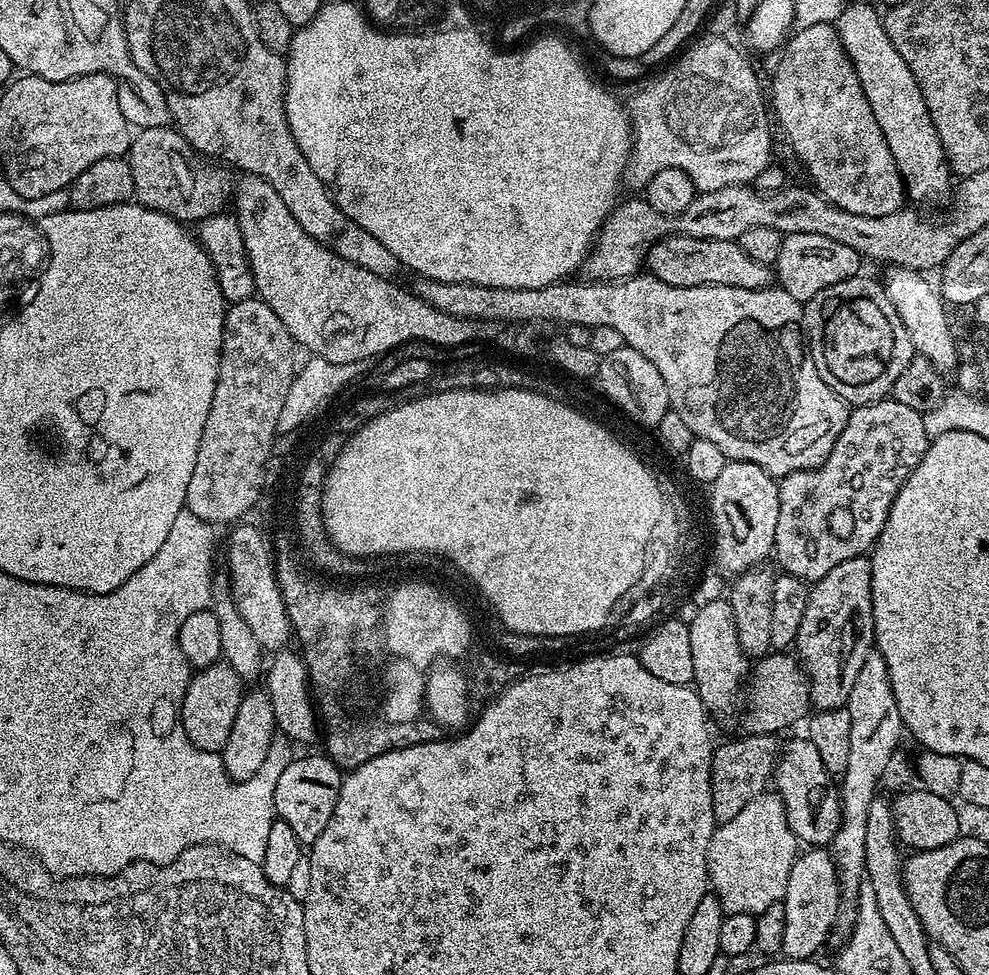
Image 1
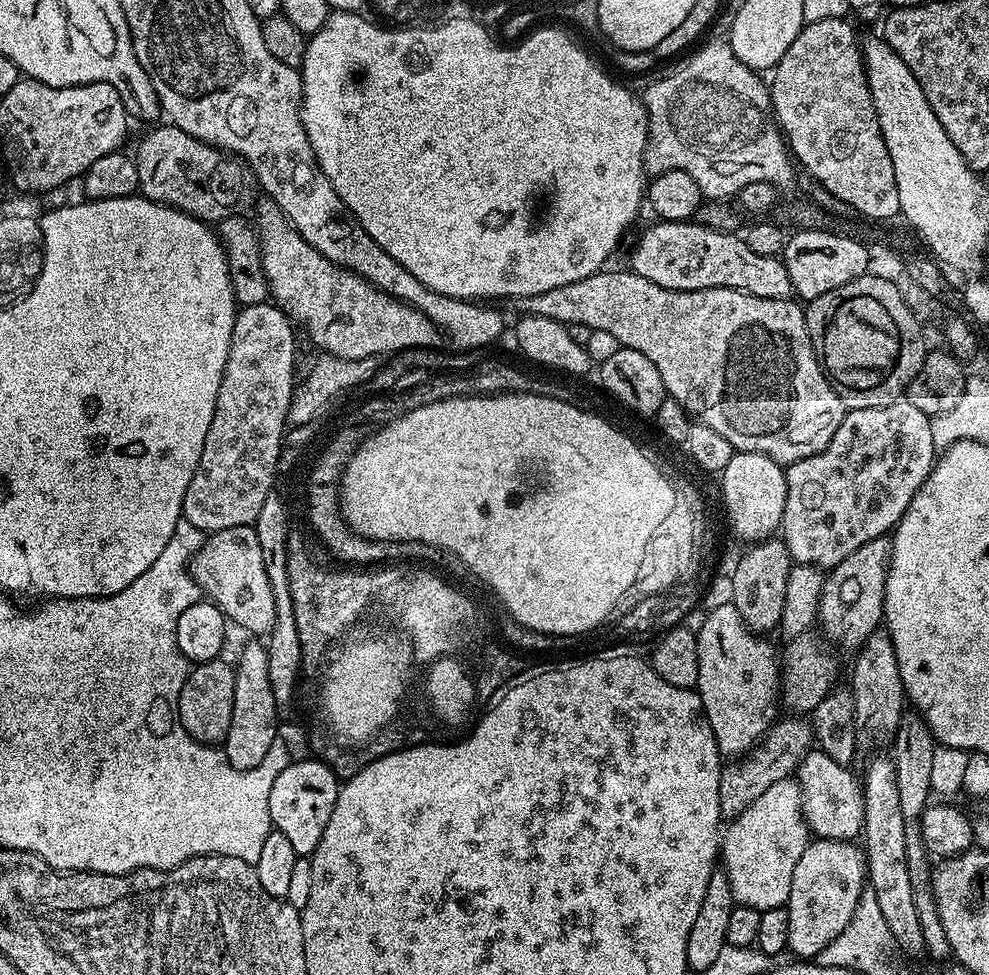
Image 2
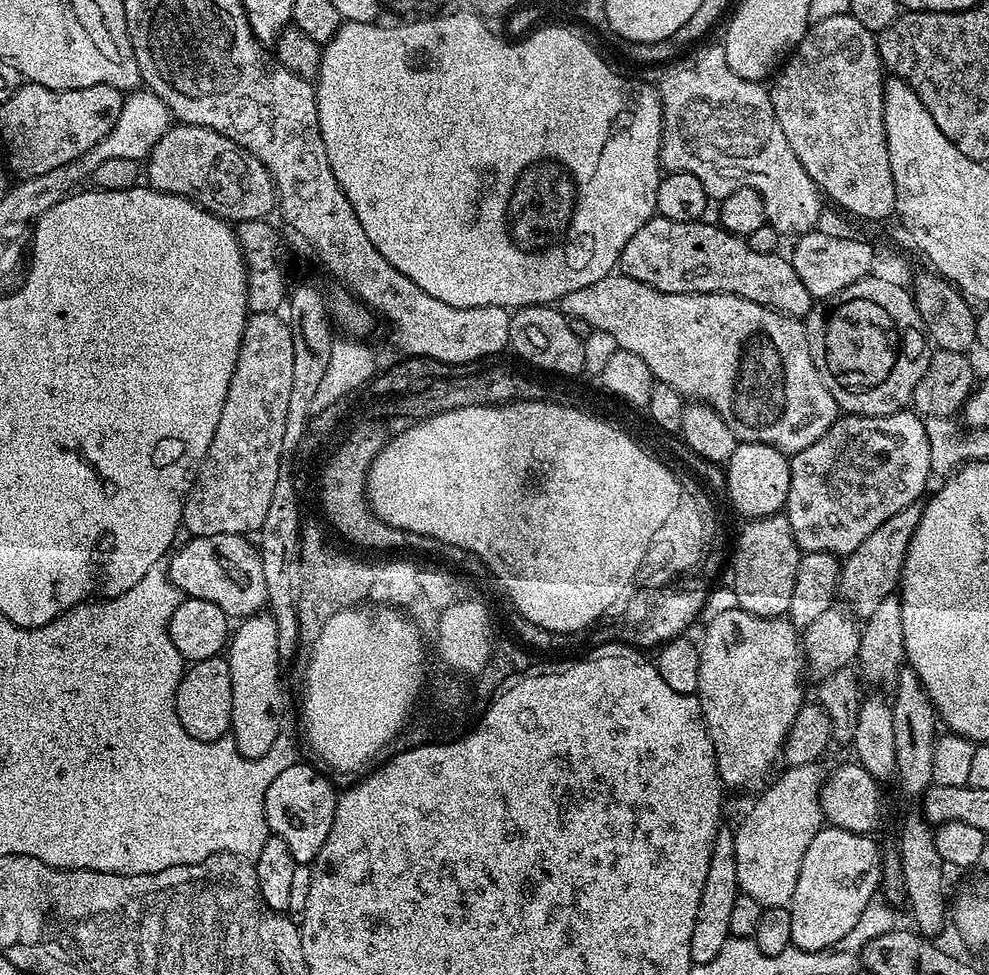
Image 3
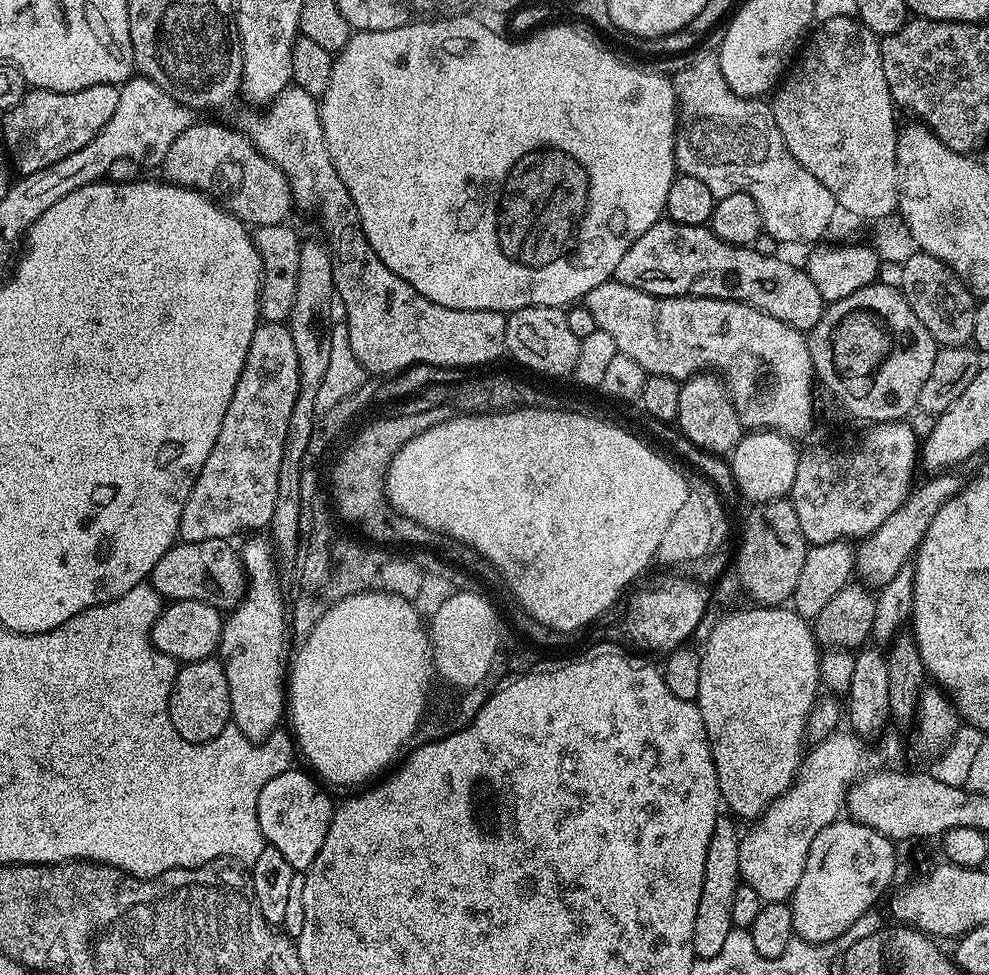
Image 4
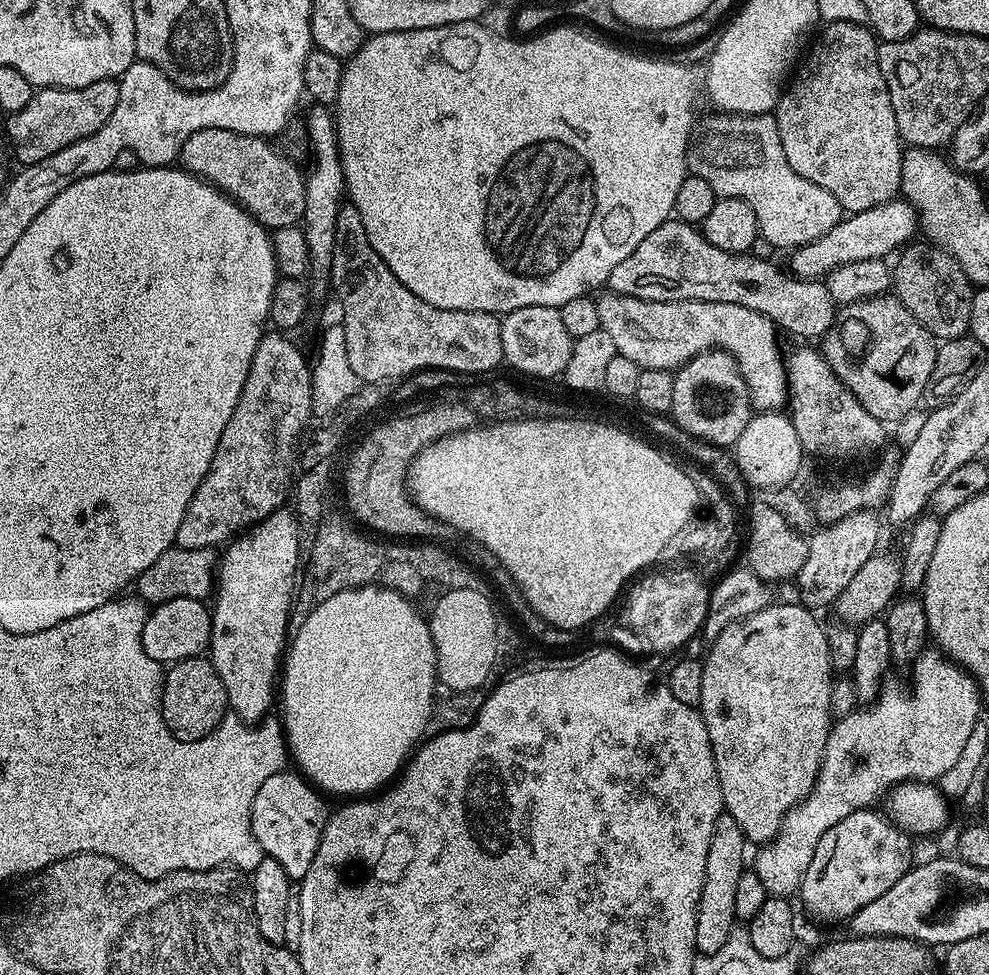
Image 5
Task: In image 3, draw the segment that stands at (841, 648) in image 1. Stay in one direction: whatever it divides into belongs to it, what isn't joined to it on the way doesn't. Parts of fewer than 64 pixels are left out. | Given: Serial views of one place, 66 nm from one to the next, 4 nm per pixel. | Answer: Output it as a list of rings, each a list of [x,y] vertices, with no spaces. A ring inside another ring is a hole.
[[[919,503],[905,504],[890,518],[882,522],[866,538],[866,542],[855,545],[852,551],[843,557],[840,565],[840,582],[843,603],[851,608],[857,617],[867,618],[874,614],[882,598],[893,595],[900,583],[900,571],[904,569],[904,554],[908,549],[910,538],[920,521],[922,508]]]

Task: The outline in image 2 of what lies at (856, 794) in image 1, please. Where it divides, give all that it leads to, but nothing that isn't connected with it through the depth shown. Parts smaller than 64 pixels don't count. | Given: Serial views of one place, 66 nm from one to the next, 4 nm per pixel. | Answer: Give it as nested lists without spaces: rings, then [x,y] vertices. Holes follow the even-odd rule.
[[[883,631],[873,632],[854,653],[853,660],[856,661],[852,664],[850,691],[854,698],[856,739],[861,745],[872,744],[875,740],[891,741],[901,717],[906,714],[906,697],[892,640]]]

